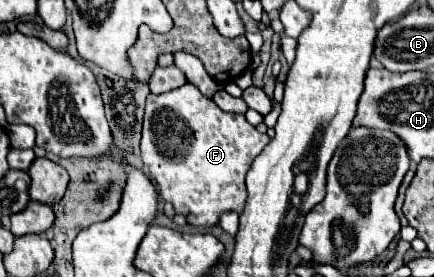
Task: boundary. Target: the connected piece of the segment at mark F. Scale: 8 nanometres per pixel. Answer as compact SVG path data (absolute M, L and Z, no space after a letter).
M185 84L165 94L149 94L143 120L141 138L141 158L155 180L163 200L171 202L175 212L185 216L191 226L209 228L217 226L225 212L243 212L245 206L245 174L249 172L253 160L261 154L261 148L269 144L269 136L257 132L245 118L245 114L223 112L211 98L205 98L193 84Z

